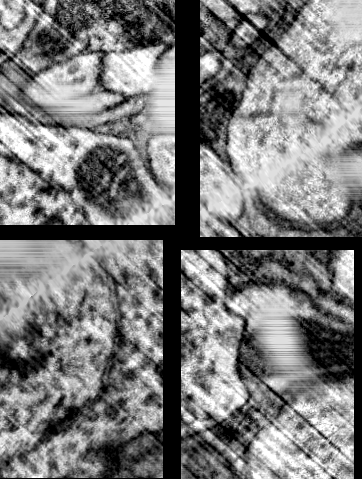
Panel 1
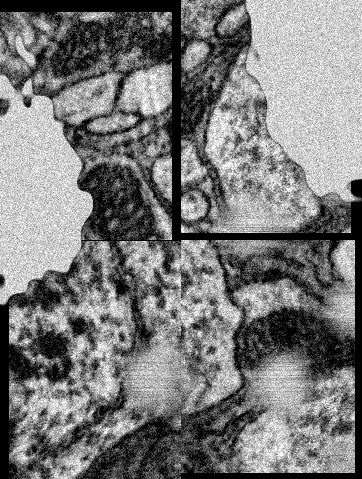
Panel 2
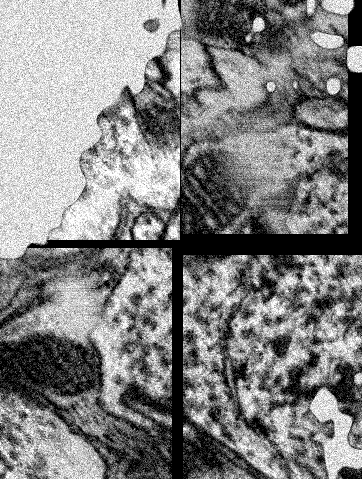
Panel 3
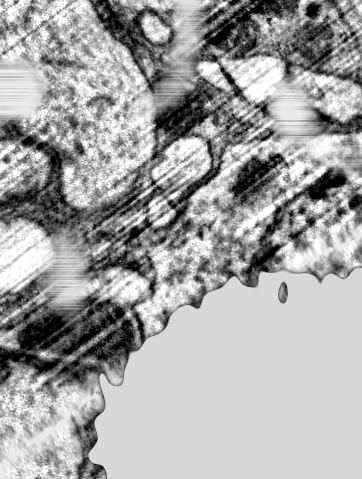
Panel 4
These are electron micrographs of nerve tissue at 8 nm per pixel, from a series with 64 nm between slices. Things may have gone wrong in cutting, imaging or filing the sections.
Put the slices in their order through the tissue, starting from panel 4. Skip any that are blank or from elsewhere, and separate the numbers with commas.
4, 1, 2, 3

